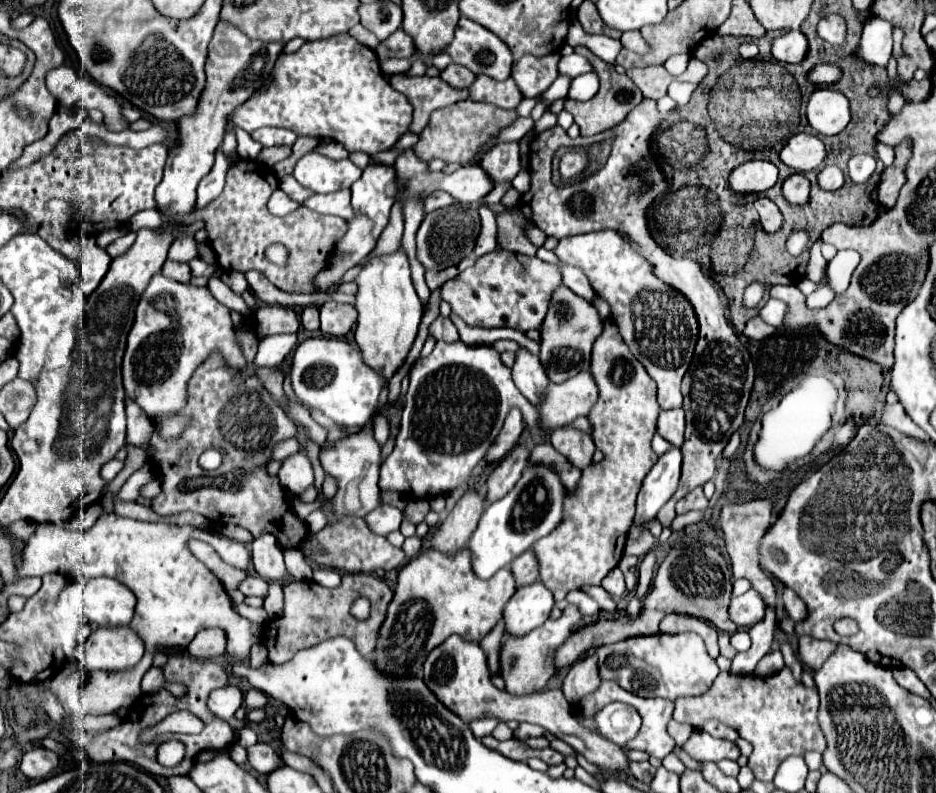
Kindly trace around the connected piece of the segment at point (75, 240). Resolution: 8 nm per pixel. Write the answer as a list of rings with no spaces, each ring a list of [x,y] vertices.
[[[75,234],[64,240],[44,239],[67,258],[77,261],[81,271],[81,291],[91,295],[109,270],[112,258],[105,249],[95,244],[95,238]]]

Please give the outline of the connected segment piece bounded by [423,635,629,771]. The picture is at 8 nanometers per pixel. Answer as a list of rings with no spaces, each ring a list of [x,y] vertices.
[[[447,637],[437,649],[429,653],[429,657],[423,663],[425,669],[425,683],[427,687],[439,697],[439,701],[445,703],[453,713],[457,713],[465,723],[471,719],[477,719],[481,715],[491,715],[501,721],[527,721],[545,727],[549,733],[553,733],[557,739],[569,743],[577,753],[587,757],[587,761],[599,765],[607,771],[621,771],[627,769],[627,757],[623,749],[617,749],[611,741],[605,741],[597,731],[589,731],[579,723],[577,717],[569,713],[569,703],[563,697],[561,689],[545,689],[541,693],[515,697],[505,691],[499,691],[491,685],[489,667],[487,667],[487,655],[481,649],[477,641],[465,641],[463,637]]]

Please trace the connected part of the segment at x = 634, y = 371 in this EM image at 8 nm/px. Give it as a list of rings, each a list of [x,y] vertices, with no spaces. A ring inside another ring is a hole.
[[[605,319],[603,327],[605,329],[601,333],[601,339],[597,339],[592,348],[590,371],[599,387],[599,401],[591,409],[589,421],[593,425],[593,441],[597,449],[605,453],[605,457],[601,463],[595,463],[593,467],[583,471],[577,495],[565,499],[565,517],[561,525],[557,525],[557,529],[549,533],[549,537],[543,537],[541,541],[537,541],[537,545],[533,545],[533,551],[539,559],[541,581],[555,595],[555,601],[563,601],[569,591],[581,589],[585,585],[601,585],[607,573],[619,565],[629,527],[633,525],[635,499],[641,489],[641,481],[657,461],[657,455],[651,449],[651,437],[657,431],[657,415],[661,411],[657,403],[655,381],[649,377],[649,373],[645,373],[645,367],[633,357],[613,321]]]

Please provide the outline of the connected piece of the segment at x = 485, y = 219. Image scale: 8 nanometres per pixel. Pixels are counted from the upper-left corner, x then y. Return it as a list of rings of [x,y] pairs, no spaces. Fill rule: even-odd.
[[[481,205],[479,217],[481,217],[481,233],[477,237],[475,255],[483,257],[485,253],[497,249],[497,223],[495,223],[495,215],[489,211],[487,205]]]

